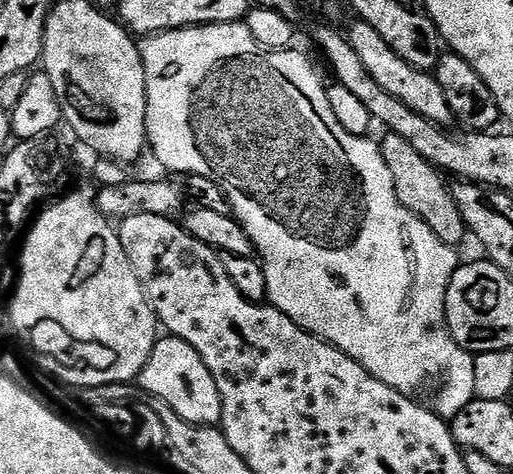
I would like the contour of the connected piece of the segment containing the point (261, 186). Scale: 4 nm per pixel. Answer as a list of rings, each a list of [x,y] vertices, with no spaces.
[[[244,22],[201,24],[195,28],[158,32],[149,35],[139,45],[139,49],[146,74],[146,126],[150,152],[156,155],[156,160],[162,167],[169,168],[172,172],[210,178],[221,184],[229,193],[241,192],[244,195],[242,223],[264,266],[267,303],[286,314],[286,318],[290,318],[311,336],[333,344],[335,348],[354,358],[354,362],[362,365],[371,376],[386,382],[386,386],[398,390],[404,396],[417,394],[416,392],[422,391],[431,380],[440,380],[440,393],[436,396],[436,404],[434,403],[436,415],[451,418],[466,410],[466,406],[470,406],[470,402],[476,399],[476,356],[466,351],[448,333],[448,321],[444,318],[446,290],[462,263],[461,257],[456,257],[457,249],[453,245],[442,242],[442,238],[438,238],[438,234],[434,234],[434,230],[430,230],[426,222],[410,214],[410,210],[406,210],[406,206],[398,202],[394,178],[390,178],[390,170],[386,166],[386,158],[382,158],[379,143],[368,136],[350,134],[350,130],[343,128],[338,118],[334,118],[325,81],[320,81],[315,66],[302,53],[296,52],[297,50],[271,52],[258,46],[258,42],[254,42],[254,34],[250,34],[247,23]]]

